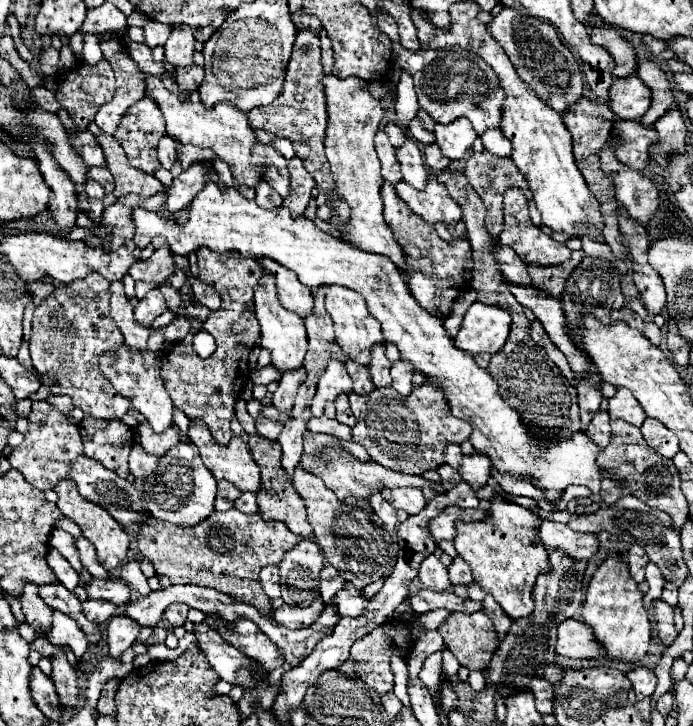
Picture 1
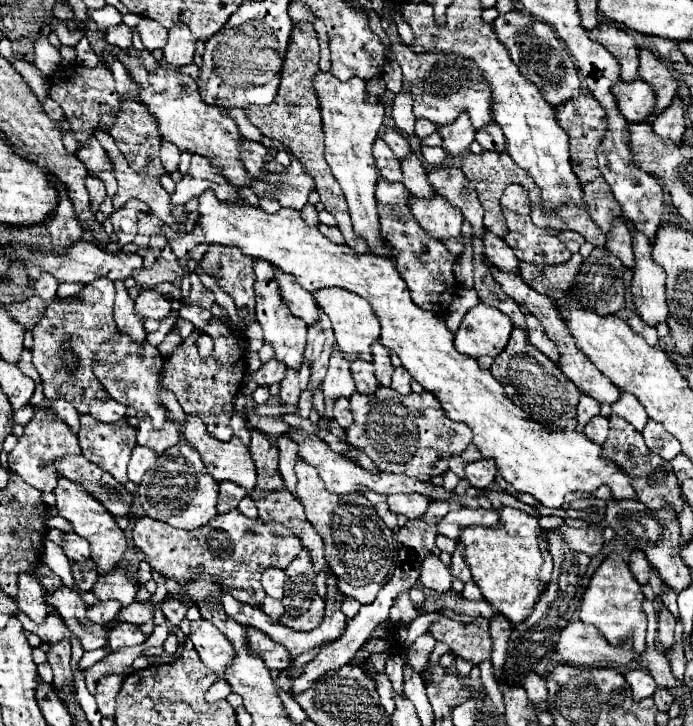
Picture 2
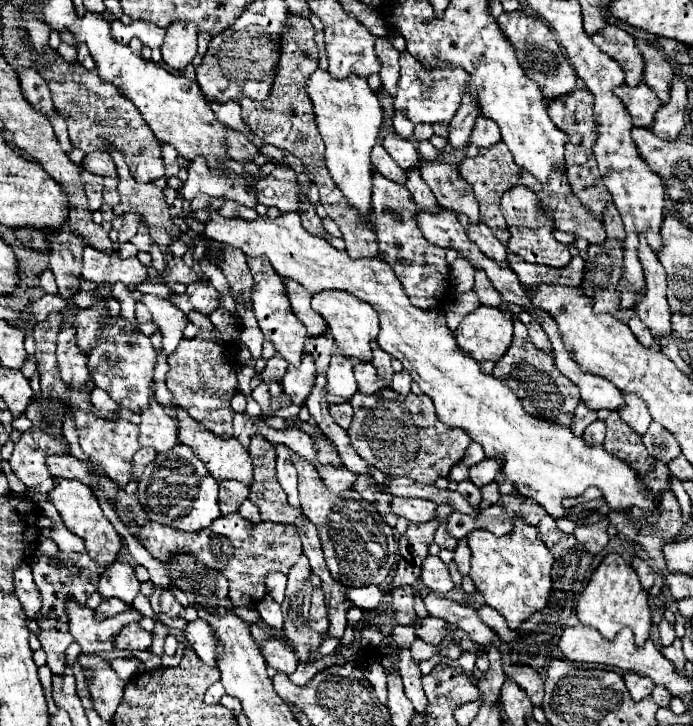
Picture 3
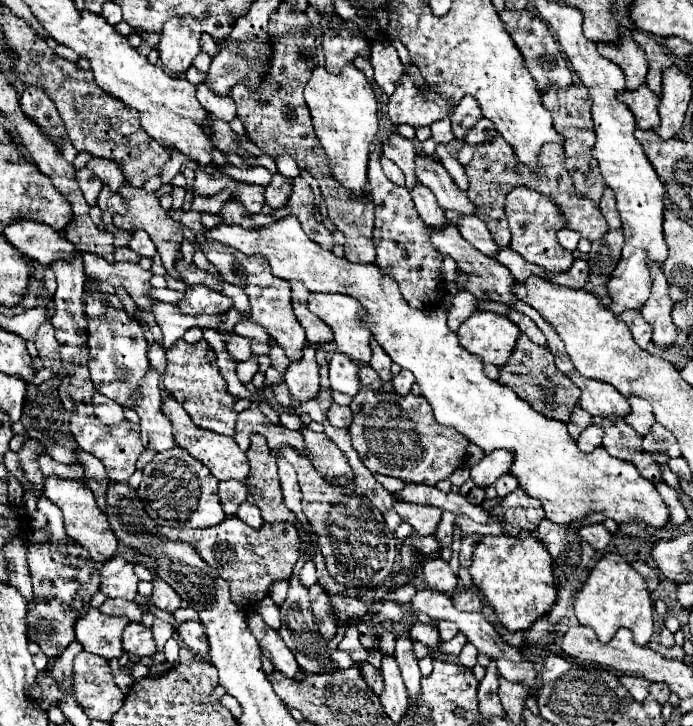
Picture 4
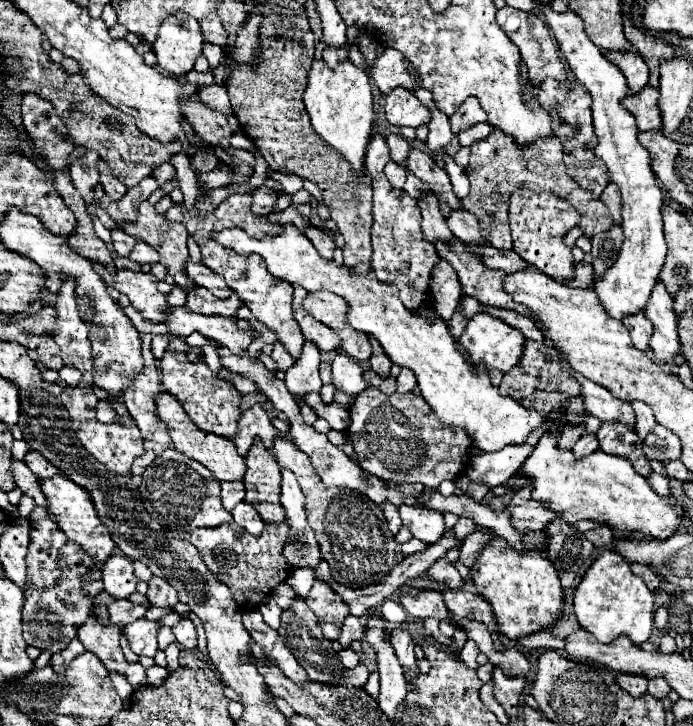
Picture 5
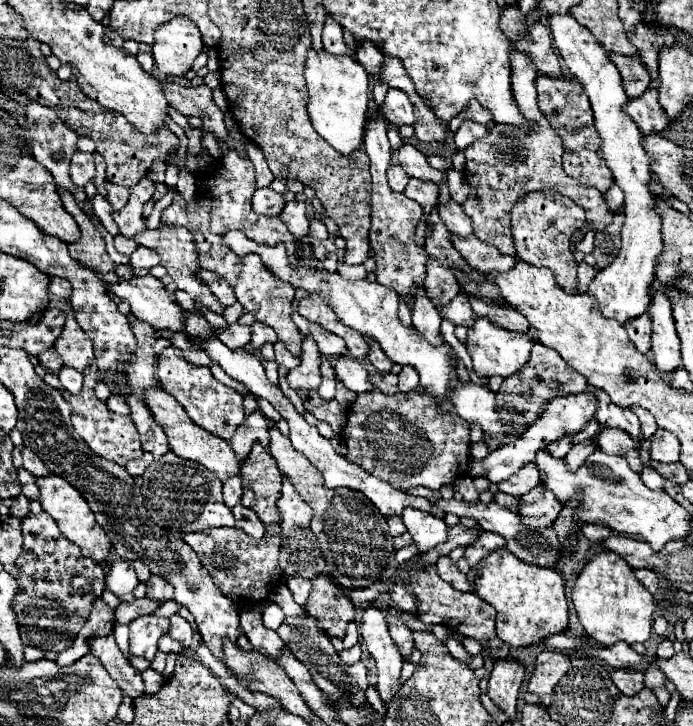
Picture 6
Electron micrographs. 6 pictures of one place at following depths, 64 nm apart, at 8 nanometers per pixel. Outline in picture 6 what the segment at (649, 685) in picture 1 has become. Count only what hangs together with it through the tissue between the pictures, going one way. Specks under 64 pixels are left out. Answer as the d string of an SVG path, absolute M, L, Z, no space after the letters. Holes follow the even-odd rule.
M614 670L612 680L626 696L636 696L644 688L644 672L640 670Z

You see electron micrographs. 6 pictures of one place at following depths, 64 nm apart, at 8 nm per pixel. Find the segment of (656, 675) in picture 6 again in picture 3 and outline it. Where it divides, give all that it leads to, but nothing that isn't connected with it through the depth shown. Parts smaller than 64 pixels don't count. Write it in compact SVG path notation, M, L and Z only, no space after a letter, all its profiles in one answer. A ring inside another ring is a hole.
M654 686L652 698L654 698L654 702L656 702L660 708L668 708L668 704L670 704L670 700L672 700L672 694L670 694L666 688L662 688L662 686Z

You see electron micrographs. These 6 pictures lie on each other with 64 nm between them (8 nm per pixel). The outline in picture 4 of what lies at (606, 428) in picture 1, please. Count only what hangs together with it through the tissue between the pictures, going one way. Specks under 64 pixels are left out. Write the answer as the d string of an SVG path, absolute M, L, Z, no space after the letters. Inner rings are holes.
M596 424L588 426L588 428L580 434L580 438L578 438L580 450L582 450L582 452L592 452L596 446L602 444L602 434L604 434L602 426L596 426Z

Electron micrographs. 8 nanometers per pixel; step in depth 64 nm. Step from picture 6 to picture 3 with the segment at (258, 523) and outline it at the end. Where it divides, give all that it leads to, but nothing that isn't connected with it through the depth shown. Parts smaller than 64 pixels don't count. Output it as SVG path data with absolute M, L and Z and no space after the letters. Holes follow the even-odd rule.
M244 500L242 504L240 504L240 510L238 510L246 520L250 520L250 522L260 522L260 512L258 512L258 508L250 502L250 500Z

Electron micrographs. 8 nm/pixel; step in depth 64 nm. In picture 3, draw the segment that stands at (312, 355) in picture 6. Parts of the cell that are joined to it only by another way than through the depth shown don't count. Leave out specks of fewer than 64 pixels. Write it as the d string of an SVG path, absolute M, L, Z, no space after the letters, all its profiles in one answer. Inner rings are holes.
M304 354L302 364L296 366L288 366L284 378L282 378L282 388L284 388L284 396L292 402L292 404L304 404L312 386L314 386L314 378L316 378L316 370L314 370L314 360L312 356Z

